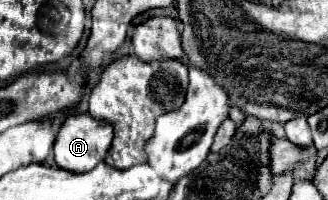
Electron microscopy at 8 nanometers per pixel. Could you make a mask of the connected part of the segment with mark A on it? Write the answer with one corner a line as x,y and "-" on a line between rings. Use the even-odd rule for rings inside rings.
75,114
69,116
55,138
55,146
53,146
53,160
57,164
57,168
61,170
69,170
75,174
83,174
91,168
95,168
95,164
103,162
107,152
109,152
109,144
113,140
113,128
107,122
95,120
89,114

